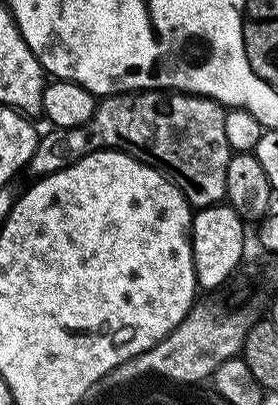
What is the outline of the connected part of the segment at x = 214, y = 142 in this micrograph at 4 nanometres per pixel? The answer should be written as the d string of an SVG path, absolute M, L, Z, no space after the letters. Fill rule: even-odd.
M136 90L130 94L110 94L98 101L87 124L66 130L46 129L46 134L44 131L38 137L35 152L31 152L27 170L33 173L34 179L46 178L55 172L63 172L63 168L71 168L71 164L79 164L79 160L83 160L83 156L91 156L91 152L118 150L127 152L127 156L135 156L135 160L171 179L183 192L190 207L216 206L225 202L227 164L231 153L223 132L225 111L226 107L215 100L198 94L181 94L178 90Z

